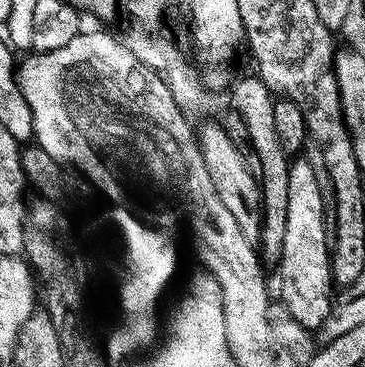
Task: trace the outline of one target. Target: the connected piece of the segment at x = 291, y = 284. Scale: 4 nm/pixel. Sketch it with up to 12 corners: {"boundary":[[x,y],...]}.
{"boundary":[[314,164],[289,165],[281,302],[315,332],[333,305],[333,246]]}

